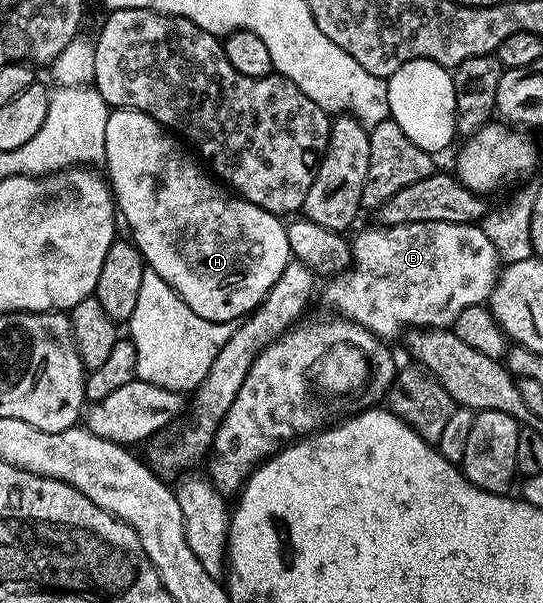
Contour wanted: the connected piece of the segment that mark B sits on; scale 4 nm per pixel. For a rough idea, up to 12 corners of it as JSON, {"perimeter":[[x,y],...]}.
{"perimeter":[[479,225],[371,226],[324,291],[381,341],[491,300]]}

